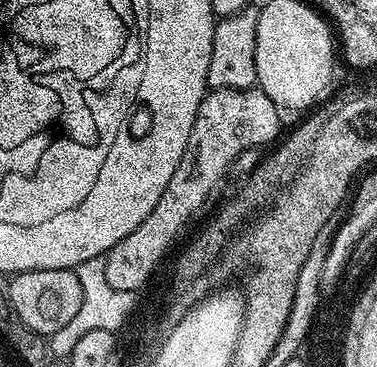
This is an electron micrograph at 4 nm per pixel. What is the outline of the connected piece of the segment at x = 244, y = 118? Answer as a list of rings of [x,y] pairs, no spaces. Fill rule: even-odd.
[[[258,86],[247,89],[213,89],[206,94],[199,105],[195,125],[191,125],[187,149],[183,149],[183,157],[179,157],[179,165],[175,165],[175,173],[171,181],[167,181],[163,197],[159,197],[155,209],[147,213],[144,221],[136,229],[131,229],[131,233],[127,233],[127,237],[123,237],[123,241],[115,244],[104,256],[107,282],[111,284],[111,289],[140,292],[140,287],[156,273],[157,266],[164,261],[165,254],[176,245],[185,226],[204,209],[209,194],[216,189],[225,170],[244,151],[261,147],[264,143],[272,144],[282,134],[281,115],[282,112],[273,104],[271,97],[267,97],[267,93],[263,93]]]

